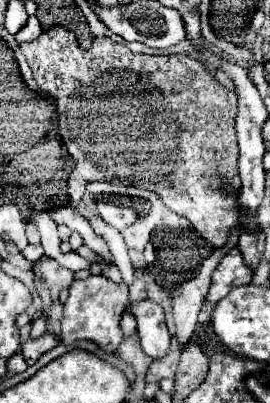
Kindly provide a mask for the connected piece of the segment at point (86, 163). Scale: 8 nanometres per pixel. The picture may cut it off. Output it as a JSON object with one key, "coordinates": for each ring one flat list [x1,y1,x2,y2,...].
{"coordinates":[[51,27,47,31,43,31,35,41,23,43,21,51,29,63,29,67,33,69,33,77,39,83,39,89,53,97,57,103,57,111,59,111,59,133,61,139,69,151,69,155,75,159,75,169,69,175,69,199,65,205,65,209,77,209,77,205,81,203,83,195,85,195,85,187,93,181,107,181,107,183,115,183,115,185,135,185,141,189,149,189,153,193,157,193,165,205,169,209,173,209,175,213,187,217,191,221,191,225,195,227,195,231,207,239,213,249,223,249,229,241,231,229,237,227,239,219,237,219,237,203,235,203,235,195,225,195,225,193,237,193,241,189,237,179,237,137,235,137,235,113,237,113,237,95,231,93,229,89,225,89,213,75,207,73,205,65,199,59,191,59,187,55,139,55,139,53,131,53,125,45,115,43,109,37,97,37,91,45,91,49,83,51,77,45,77,39,71,31,67,31,65,27]]}

